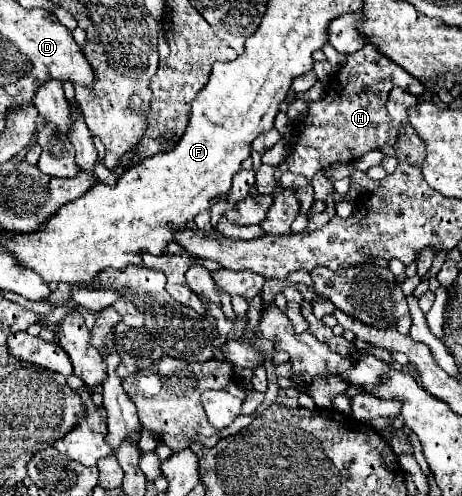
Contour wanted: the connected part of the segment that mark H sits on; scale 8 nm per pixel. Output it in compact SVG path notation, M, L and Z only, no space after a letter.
M367 43L361 51L347 55L345 65L337 71L331 83L331 91L327 91L319 101L309 103L305 119L295 123L299 129L299 141L303 143L295 143L295 149L291 149L291 155L285 159L288 170L311 180L317 171L323 171L335 163L351 163L367 151L383 145L395 145L399 133L395 133L385 107L387 93L395 85L407 89L415 97L425 93L425 85L421 81L411 77L411 73L407 73L401 65L395 65L389 57L383 57L371 43Z

